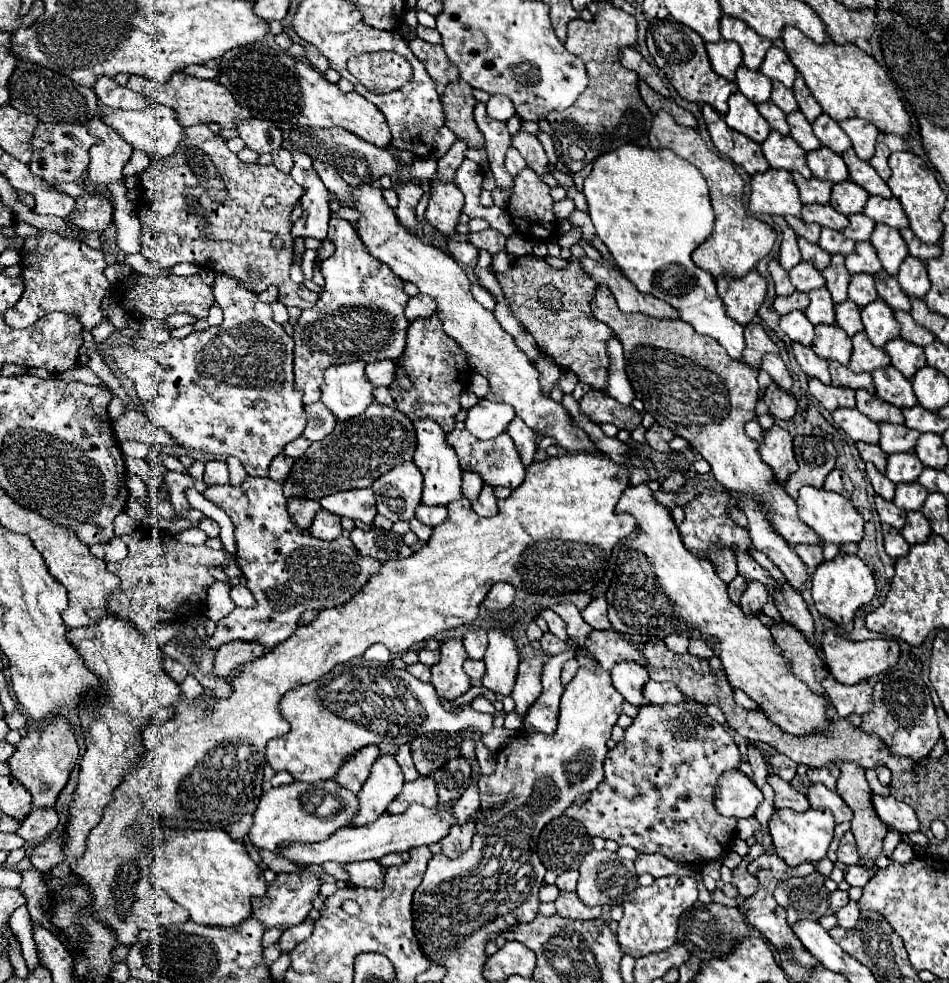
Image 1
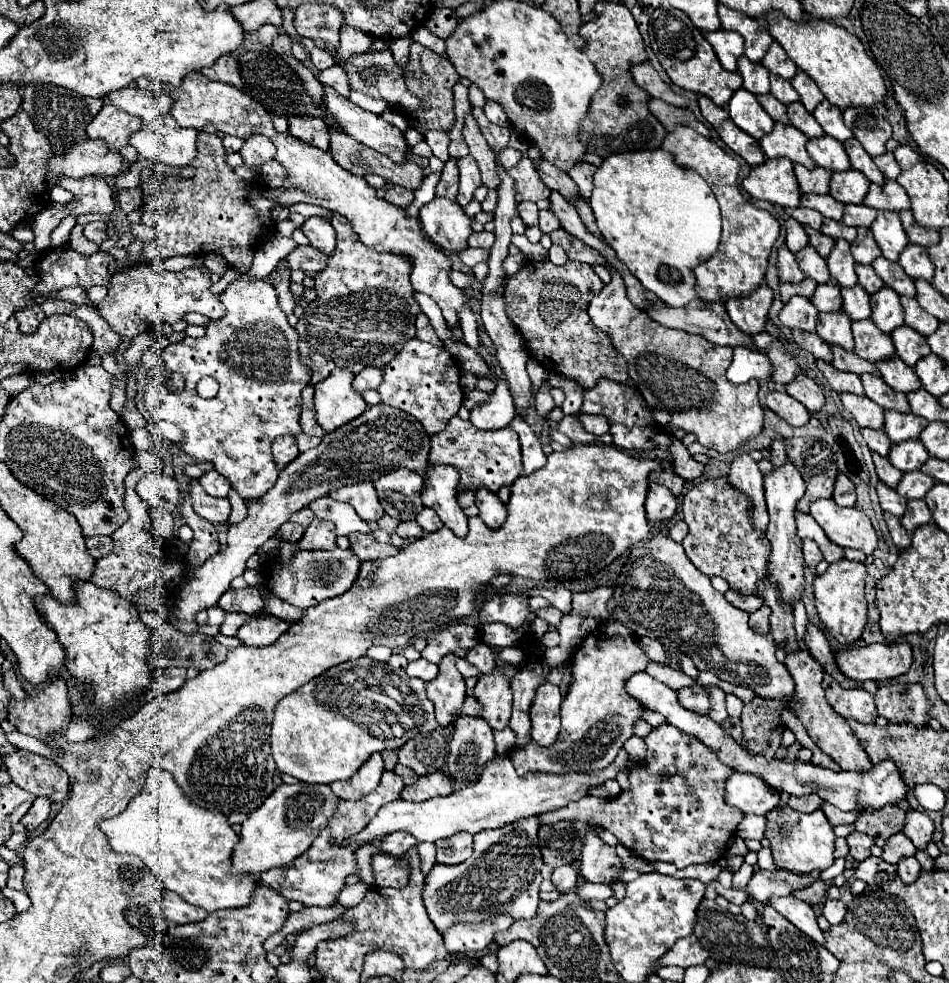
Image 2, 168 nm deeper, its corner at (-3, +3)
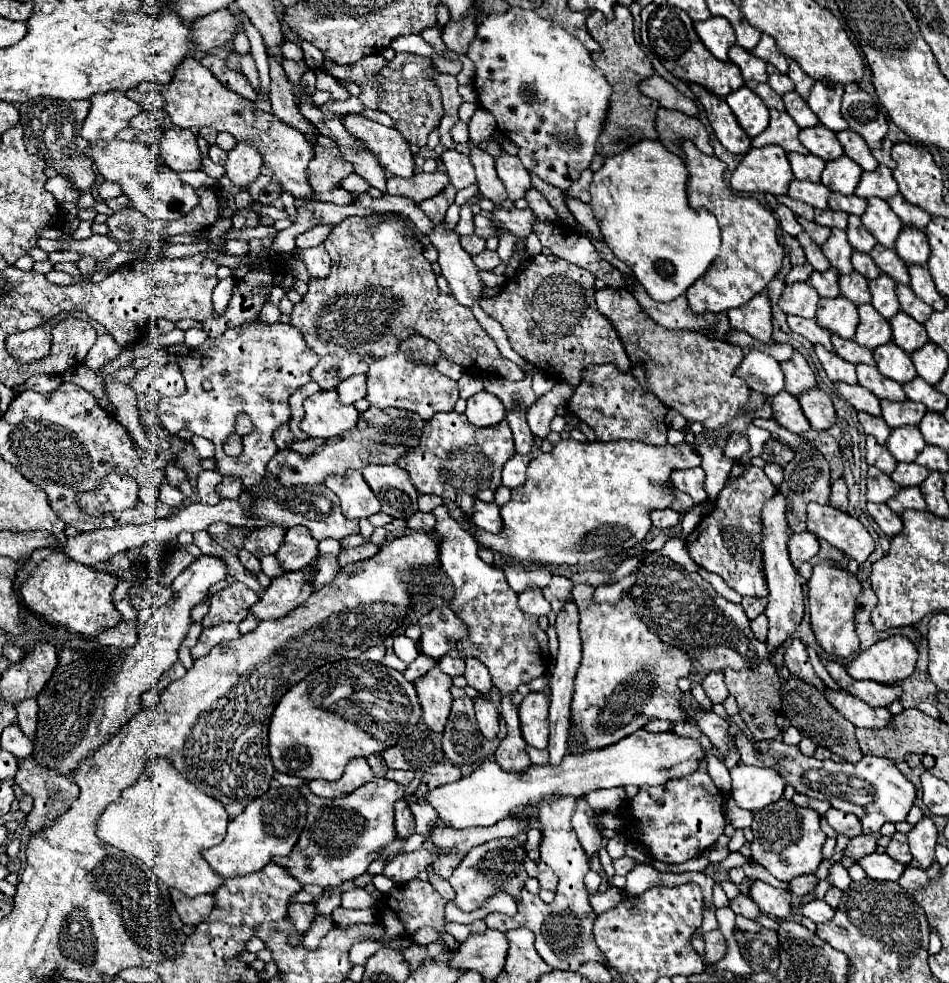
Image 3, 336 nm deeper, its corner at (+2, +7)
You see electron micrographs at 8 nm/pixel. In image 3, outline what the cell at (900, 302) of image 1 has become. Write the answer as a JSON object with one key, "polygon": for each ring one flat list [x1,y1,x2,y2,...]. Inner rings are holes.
{"polygon":[[875,245,875,249,869,253,871,259,875,261,875,265,889,275,895,283,901,285,909,285,909,273,907,273,907,265,897,257,897,253,893,249,885,249,883,245]]}

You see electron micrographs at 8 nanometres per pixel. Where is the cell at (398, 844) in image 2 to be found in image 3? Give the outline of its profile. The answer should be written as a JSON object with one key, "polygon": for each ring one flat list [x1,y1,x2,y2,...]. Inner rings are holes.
{"polygon":[[405,799,397,801,395,805,395,831,397,837,409,837,415,833,415,819]]}

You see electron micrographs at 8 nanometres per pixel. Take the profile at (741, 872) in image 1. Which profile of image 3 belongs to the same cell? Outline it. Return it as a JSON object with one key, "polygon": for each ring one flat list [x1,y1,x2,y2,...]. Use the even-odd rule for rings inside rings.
{"polygon":[[801,875,801,877,795,877,793,881,789,881,789,891,793,895,803,897,803,895,811,893,815,889,815,885,817,885,817,877,815,875]]}

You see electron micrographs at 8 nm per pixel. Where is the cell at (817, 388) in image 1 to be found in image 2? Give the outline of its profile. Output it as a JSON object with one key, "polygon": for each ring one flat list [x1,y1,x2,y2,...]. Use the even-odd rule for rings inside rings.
{"polygon":[[818,361,816,365,818,365,818,369,824,375,824,379,830,383,830,387,834,391,838,391,838,393,850,391,850,393,856,393,856,395,864,395,864,389,862,389,862,383,860,383,858,375,842,373,842,371,834,369,834,365,830,367,830,363,826,363,826,361]]}

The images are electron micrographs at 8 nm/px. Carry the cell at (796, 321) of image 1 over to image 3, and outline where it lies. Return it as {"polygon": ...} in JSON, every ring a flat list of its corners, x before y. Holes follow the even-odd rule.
{"polygon":[[793,283,793,285,785,285,783,295,779,299,779,307,787,315,813,319,817,311,817,301,819,301,817,291,813,291,809,283]]}

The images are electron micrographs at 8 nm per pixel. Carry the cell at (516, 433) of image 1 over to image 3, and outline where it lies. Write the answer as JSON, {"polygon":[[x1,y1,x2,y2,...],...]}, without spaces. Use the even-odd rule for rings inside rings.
{"polygon":[[515,455,505,467,503,467,503,485,513,489,525,483,525,469,531,463,531,455]]}

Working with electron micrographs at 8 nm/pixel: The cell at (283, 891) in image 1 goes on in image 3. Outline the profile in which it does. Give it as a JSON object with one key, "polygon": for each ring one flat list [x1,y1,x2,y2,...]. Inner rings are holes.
{"polygon":[[373,779,351,795,329,801,303,787,309,801,307,825,293,847,293,853,289,853,289,857,273,857,273,863,283,865,291,877,301,881,301,885,337,887,347,879,357,879,367,871,369,863,375,861,377,851,395,839,393,807,395,801,405,797,405,791,405,785,397,785,395,781]]}

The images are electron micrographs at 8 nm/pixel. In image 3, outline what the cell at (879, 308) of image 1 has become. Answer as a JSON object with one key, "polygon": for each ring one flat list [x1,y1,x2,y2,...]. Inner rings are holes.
{"polygon":[[879,275,877,279,869,281,869,291,871,291,871,305,885,317,891,319,899,311,899,301,895,295,895,283,887,275]]}

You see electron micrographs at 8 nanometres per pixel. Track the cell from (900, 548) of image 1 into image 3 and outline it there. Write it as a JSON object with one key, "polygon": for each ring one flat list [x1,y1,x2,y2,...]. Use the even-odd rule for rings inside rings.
{"polygon":[[869,503,867,505,871,517,877,521,877,525,881,527,881,531,887,535,887,537,895,537,901,533,903,529,903,521,899,515,895,515,887,505,873,505]]}

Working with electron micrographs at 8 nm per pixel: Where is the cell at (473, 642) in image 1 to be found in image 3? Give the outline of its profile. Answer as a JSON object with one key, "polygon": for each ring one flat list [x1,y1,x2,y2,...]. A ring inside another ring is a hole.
{"polygon":[[465,659,467,663,467,671,465,671,465,679,471,687,475,687,479,693,489,693,491,691,491,677,489,671,485,669,485,665,481,665,479,659]]}

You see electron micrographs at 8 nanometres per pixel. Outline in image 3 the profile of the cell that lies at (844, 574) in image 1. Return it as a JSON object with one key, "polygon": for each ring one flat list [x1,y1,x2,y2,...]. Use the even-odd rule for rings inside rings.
{"polygon":[[819,563,813,567,813,575,809,579,809,615,811,627,815,631,821,647,831,655,849,657,859,647,859,637,855,633,855,609,857,597,861,595,859,579,849,573,845,567,837,567,833,563]]}

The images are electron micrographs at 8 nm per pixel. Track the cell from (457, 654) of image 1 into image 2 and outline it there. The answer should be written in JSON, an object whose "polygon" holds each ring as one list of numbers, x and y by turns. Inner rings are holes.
{"polygon":[[446,655,440,661,440,673,434,681,426,683,428,699,434,703,436,721,440,727,448,727,454,723,456,715,462,711,462,703,466,697,464,677,456,669,456,655]]}

